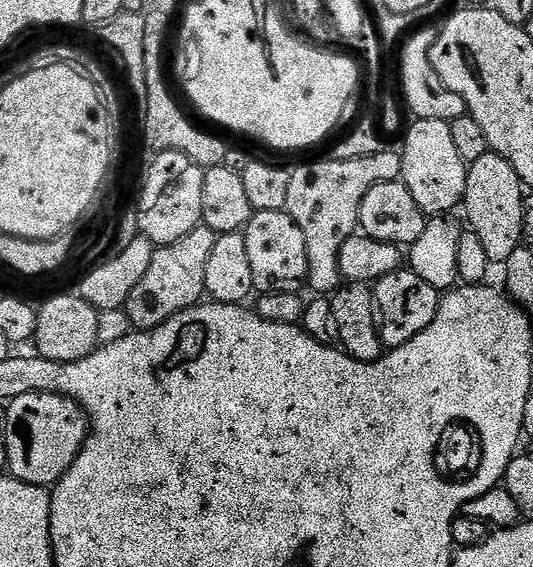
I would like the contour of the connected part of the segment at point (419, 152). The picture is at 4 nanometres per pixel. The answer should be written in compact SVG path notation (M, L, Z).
M418 119L404 132L405 148L400 148L401 178L400 182L415 197L415 205L427 217L447 215L457 210L465 202L467 173L469 168L459 157L458 147L451 137L451 122L448 119Z

